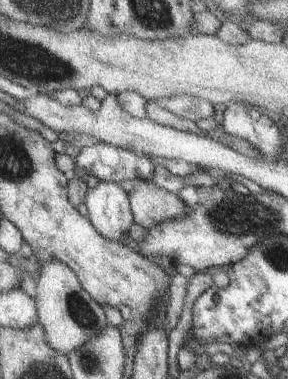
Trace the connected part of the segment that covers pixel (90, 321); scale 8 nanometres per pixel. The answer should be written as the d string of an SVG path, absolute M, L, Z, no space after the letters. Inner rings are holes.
M54 259L46 260L44 264L39 264L38 275L35 276L34 281L36 285L33 299L36 305L37 322L43 328L46 344L52 350L68 356L68 352L82 346L96 332L108 326L102 308L84 292L68 266Z

